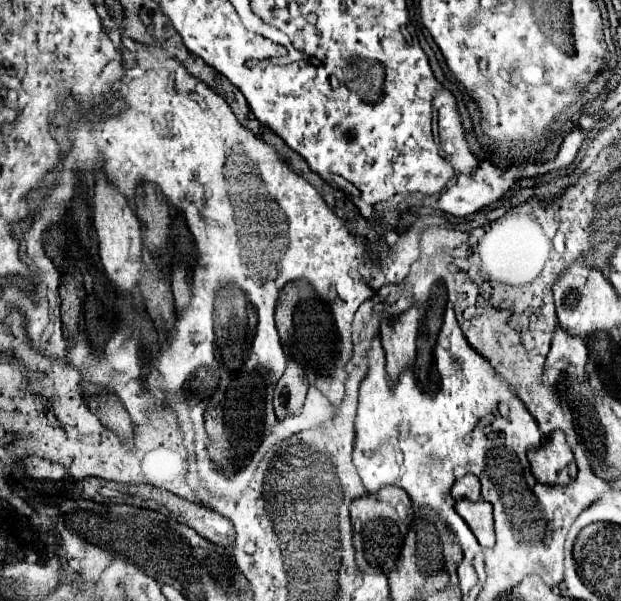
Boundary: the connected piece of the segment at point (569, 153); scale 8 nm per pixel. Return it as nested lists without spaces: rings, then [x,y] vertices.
[[[576,127],[575,130],[570,132],[566,138],[563,139],[559,151],[558,157],[554,161],[549,161],[543,164],[537,164],[528,162],[528,165],[546,165],[546,171],[551,172],[555,169],[564,169],[564,167],[570,167],[578,155],[578,151],[582,146],[585,139],[584,133],[580,127]]]

